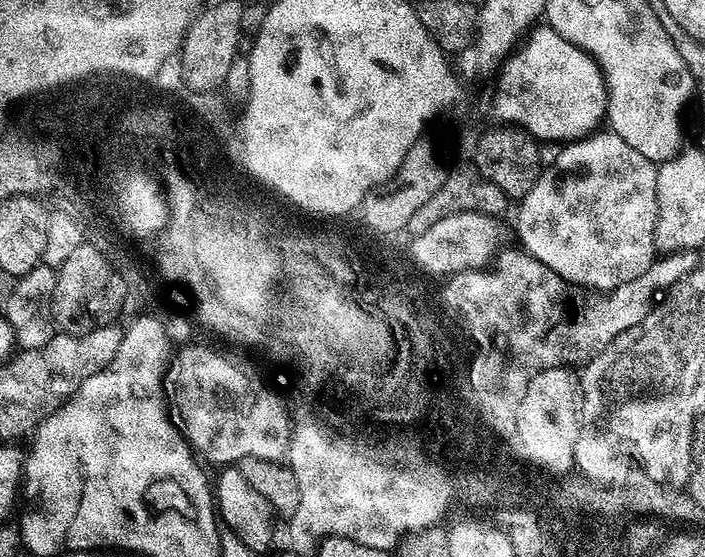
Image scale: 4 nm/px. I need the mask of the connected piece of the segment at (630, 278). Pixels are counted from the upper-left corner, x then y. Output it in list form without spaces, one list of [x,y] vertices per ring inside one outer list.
[[[597,130],[584,140],[563,145],[557,161],[545,167],[528,193],[519,197],[520,209],[516,212],[519,247],[580,290],[603,294],[613,292],[626,282],[634,282],[634,278],[646,274],[658,258],[655,240],[659,216],[656,171],[657,165],[610,130]]]

